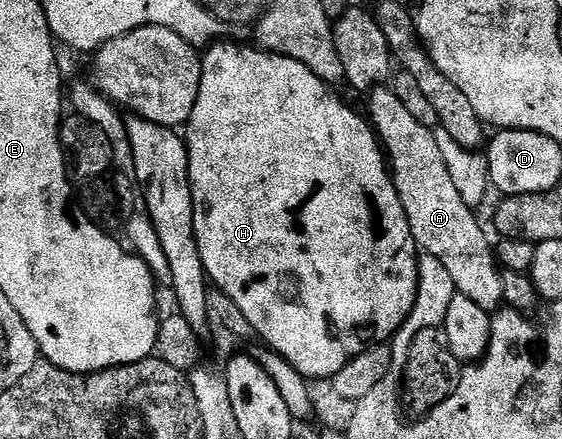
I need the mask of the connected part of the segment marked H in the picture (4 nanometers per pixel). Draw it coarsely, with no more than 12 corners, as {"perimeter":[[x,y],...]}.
{"perimeter":[[225,40],[184,127],[207,279],[307,380],[418,306],[312,68]]}

